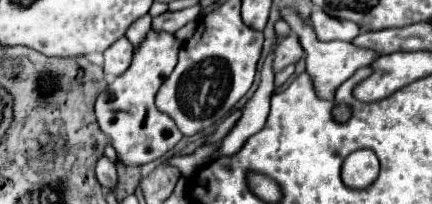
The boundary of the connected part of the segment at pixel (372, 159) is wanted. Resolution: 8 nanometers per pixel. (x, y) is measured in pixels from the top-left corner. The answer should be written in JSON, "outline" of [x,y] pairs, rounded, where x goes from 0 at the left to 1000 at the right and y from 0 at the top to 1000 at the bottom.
{"outline":[[[826,735],[803,765],[789,863],[808,922],[850,922],[877,863],[877,784],[854,735]]]}

